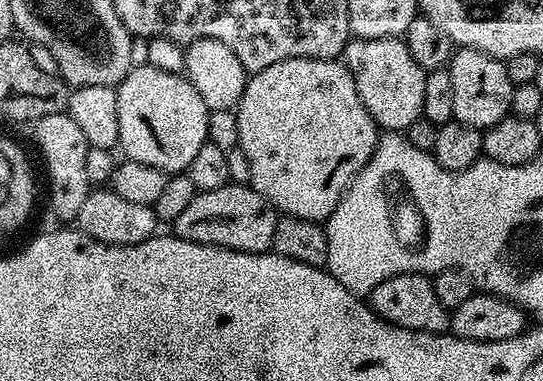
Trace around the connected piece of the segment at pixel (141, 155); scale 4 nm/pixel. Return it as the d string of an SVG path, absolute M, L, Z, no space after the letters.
M136 64L116 87L116 95L118 96L119 153L127 161L150 164L150 168L158 168L169 176L187 171L190 160L194 160L198 148L202 148L202 144L208 141L209 108L206 100L198 96L194 84L190 84L184 74L162 72L162 68Z

